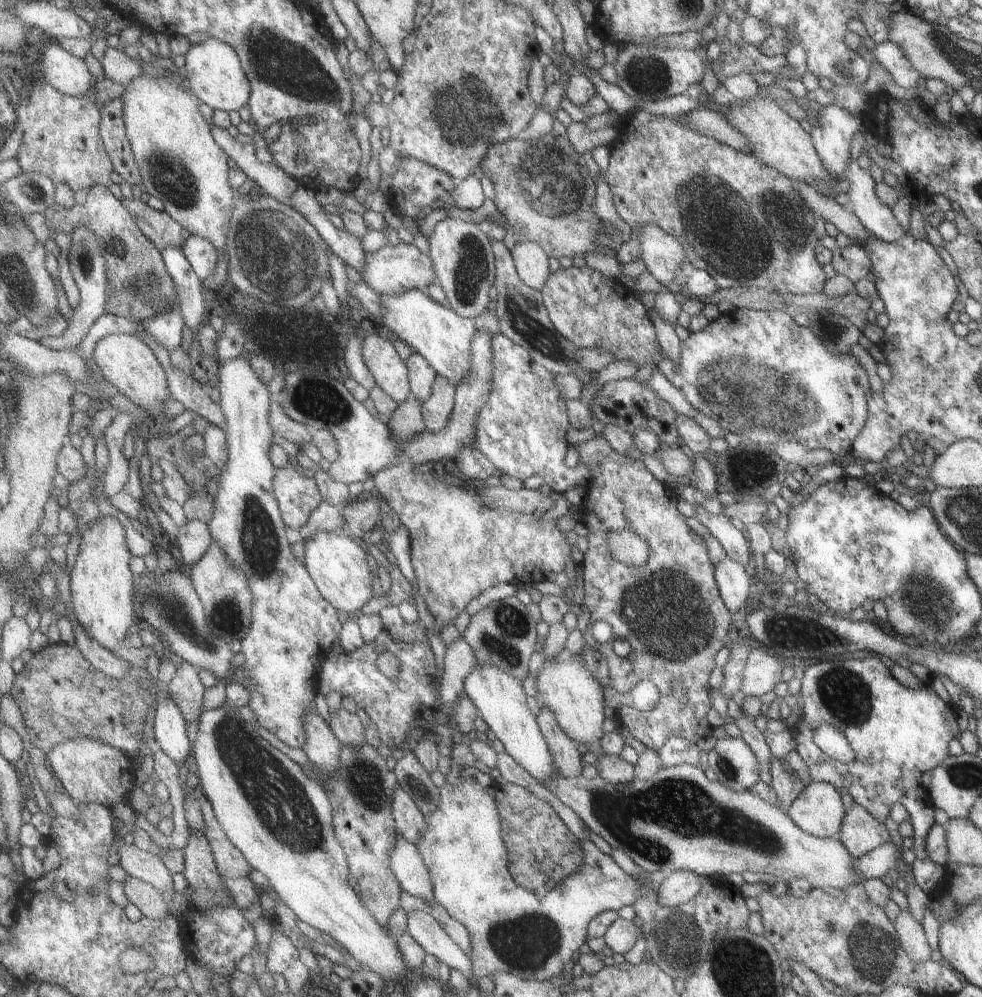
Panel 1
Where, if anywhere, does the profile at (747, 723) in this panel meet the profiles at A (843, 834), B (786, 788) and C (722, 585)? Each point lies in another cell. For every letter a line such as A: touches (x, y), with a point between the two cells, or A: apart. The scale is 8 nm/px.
A: apart
B: touches (768, 769)
C: apart

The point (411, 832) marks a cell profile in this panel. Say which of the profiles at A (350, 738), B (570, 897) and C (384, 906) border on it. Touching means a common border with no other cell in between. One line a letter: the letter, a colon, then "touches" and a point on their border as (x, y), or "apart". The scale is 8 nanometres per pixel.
A: apart
B: touches (424, 831)
C: touches (393, 809)

